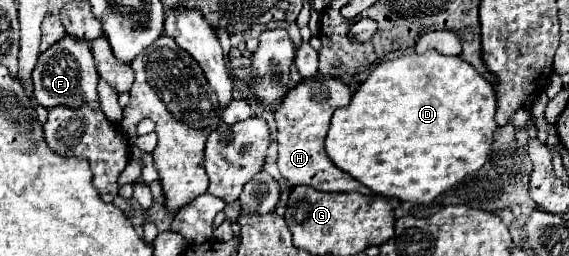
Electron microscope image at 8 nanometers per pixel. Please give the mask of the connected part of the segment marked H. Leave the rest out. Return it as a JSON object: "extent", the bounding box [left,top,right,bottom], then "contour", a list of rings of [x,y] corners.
{"extent":[275,77,373,195],"contour":[[[315,77],[315,79],[303,79],[297,87],[293,87],[279,111],[275,111],[277,121],[277,143],[279,143],[279,171],[283,179],[287,179],[291,185],[309,185],[313,189],[325,191],[325,193],[363,193],[373,195],[367,187],[363,187],[357,179],[335,167],[335,163],[325,153],[325,135],[329,129],[331,115],[335,109],[345,107],[351,101],[349,87],[335,77]]]}

